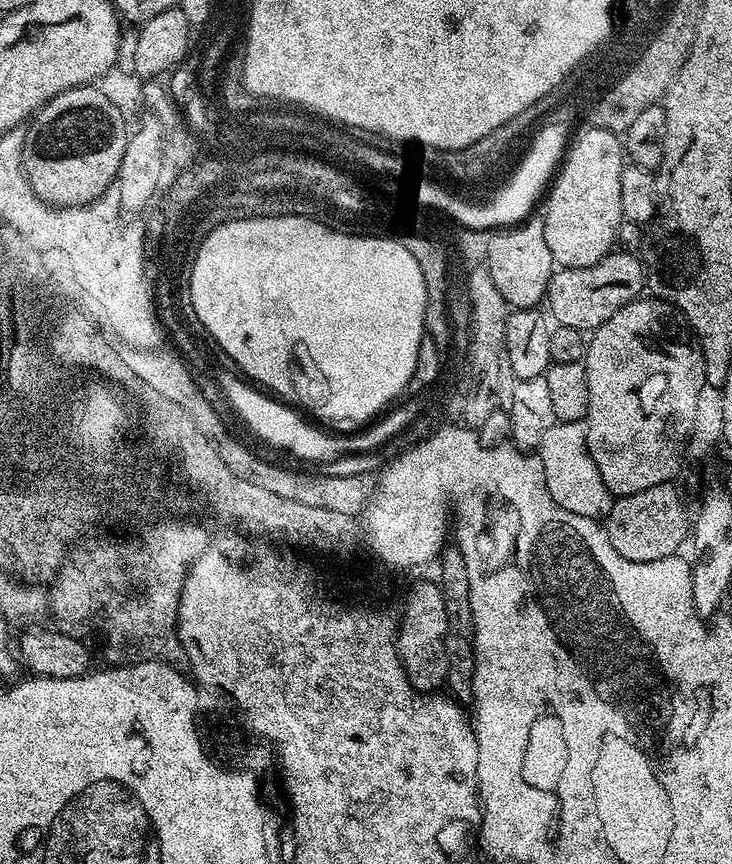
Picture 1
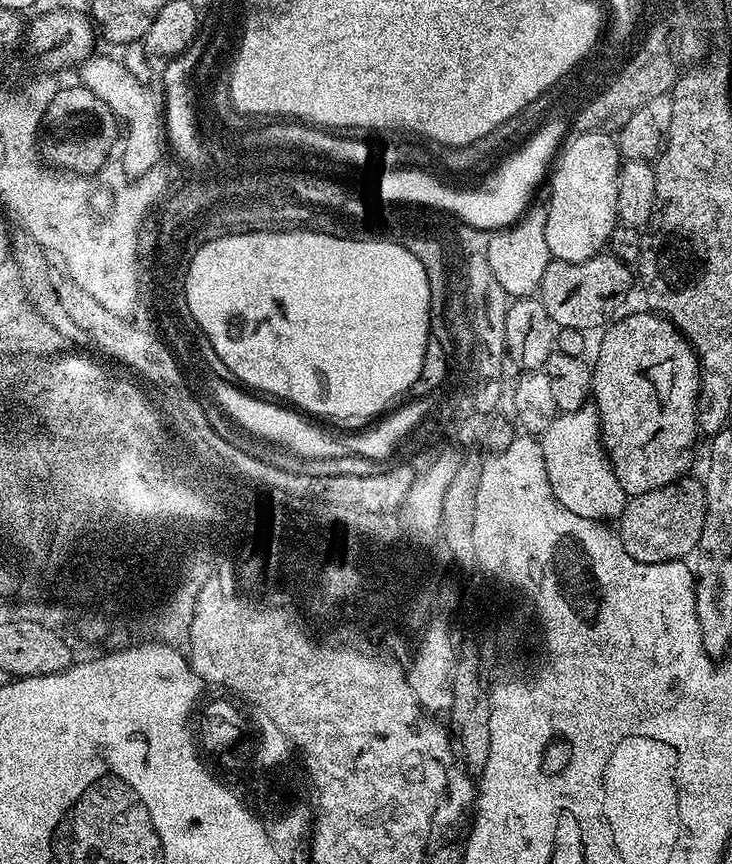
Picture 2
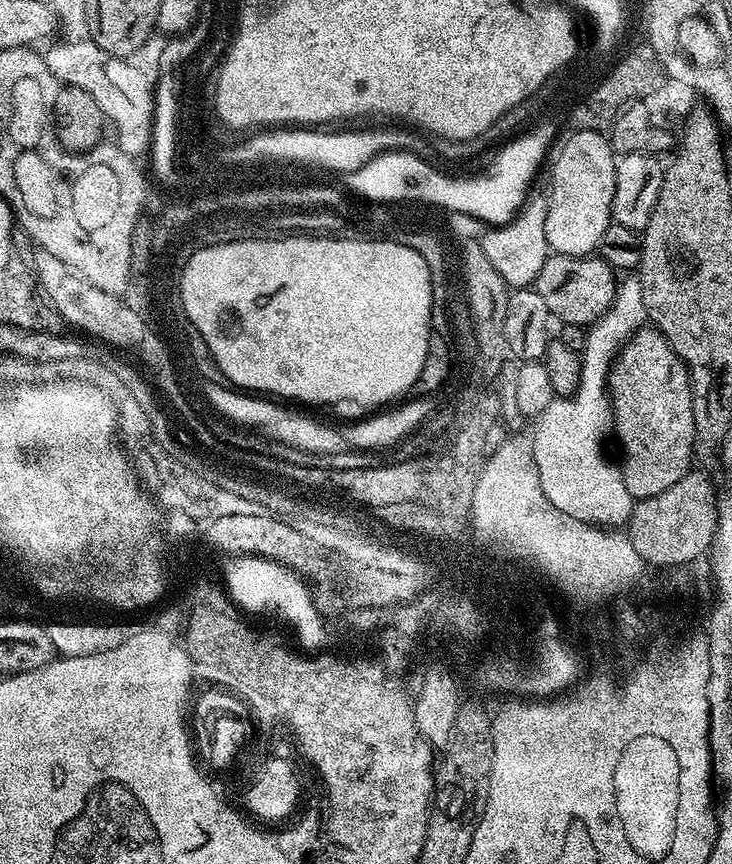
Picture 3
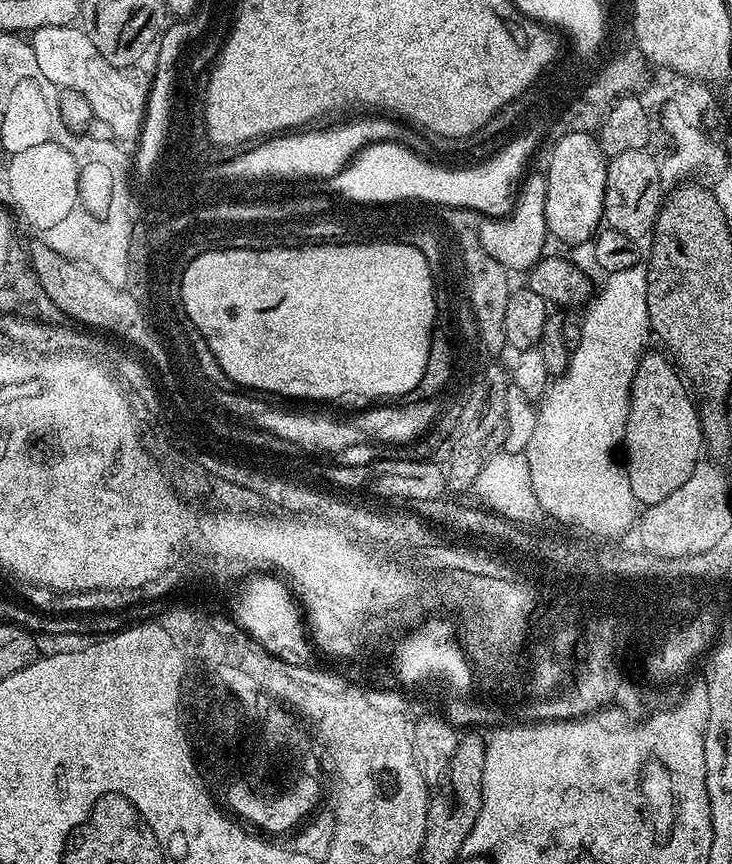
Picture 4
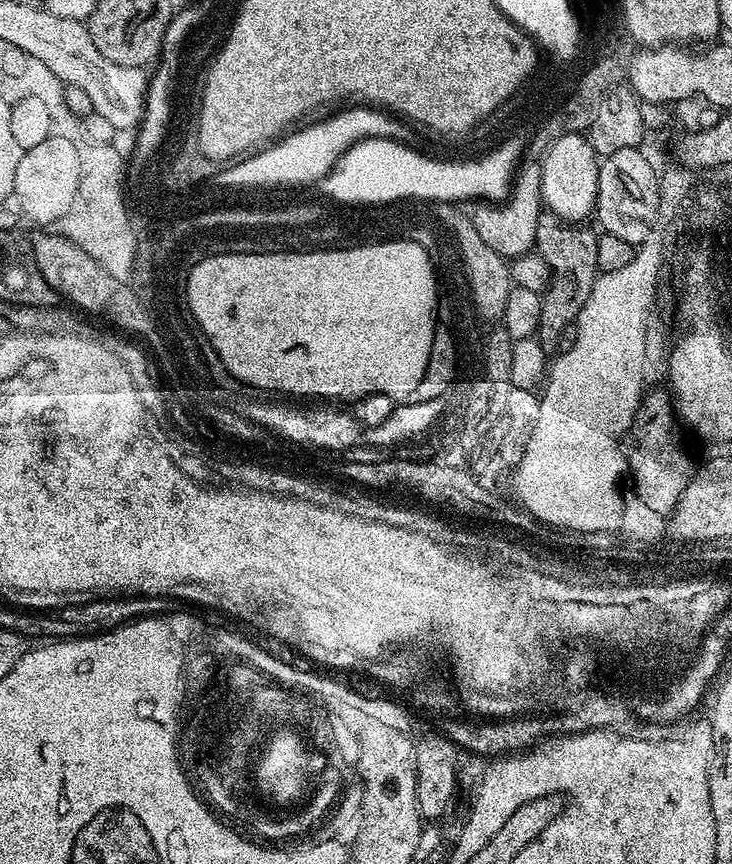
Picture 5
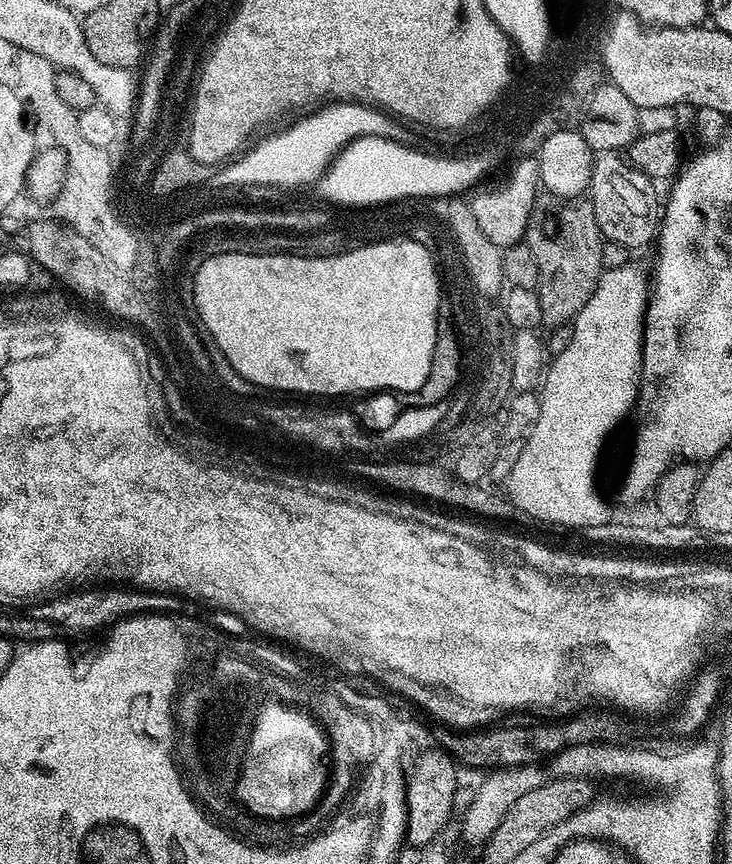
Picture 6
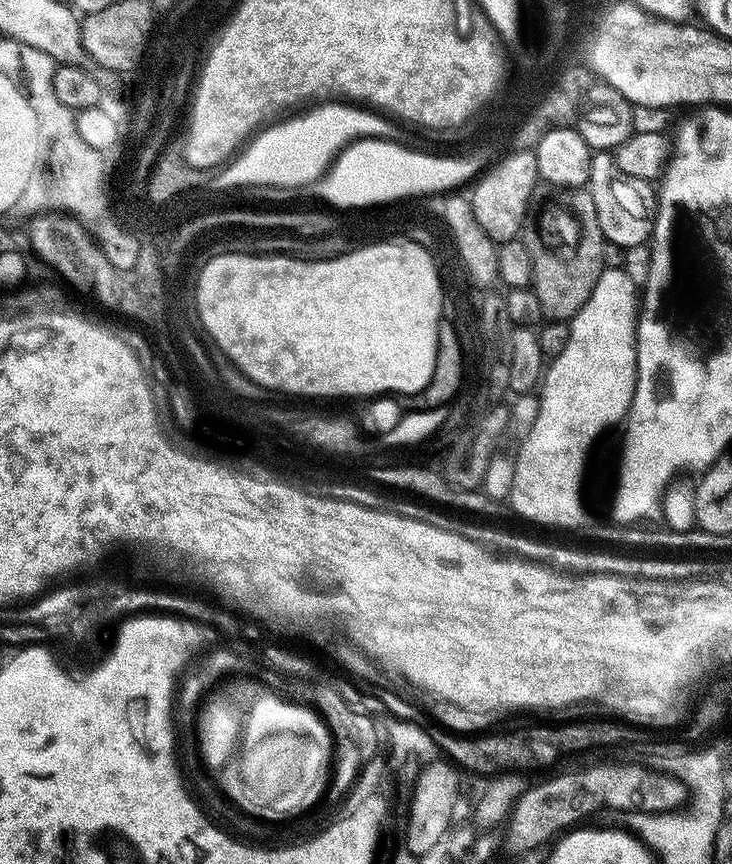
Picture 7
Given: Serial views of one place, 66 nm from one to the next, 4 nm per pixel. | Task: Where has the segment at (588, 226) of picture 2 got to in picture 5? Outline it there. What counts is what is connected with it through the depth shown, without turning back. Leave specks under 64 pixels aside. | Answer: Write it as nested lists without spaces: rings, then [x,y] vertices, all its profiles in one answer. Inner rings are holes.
[[[569,135],[558,139],[551,147],[542,168],[542,198],[544,208],[558,217],[567,220],[568,223],[581,223],[586,216],[593,215],[596,206],[596,195],[598,194],[598,180],[601,157],[590,146],[587,135]]]

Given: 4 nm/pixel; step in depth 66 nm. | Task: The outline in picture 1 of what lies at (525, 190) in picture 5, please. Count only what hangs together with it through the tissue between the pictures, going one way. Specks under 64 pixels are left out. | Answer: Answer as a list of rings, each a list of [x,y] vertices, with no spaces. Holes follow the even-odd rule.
[[[528,218],[507,230],[500,230],[488,244],[488,268],[498,294],[513,309],[536,308],[547,297],[548,283],[554,271],[550,249],[543,237],[543,219]]]

